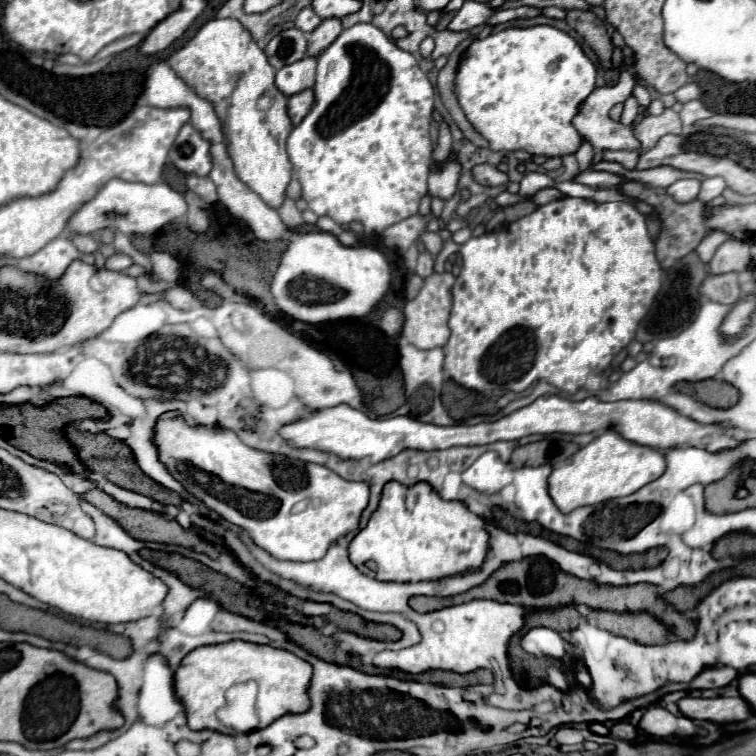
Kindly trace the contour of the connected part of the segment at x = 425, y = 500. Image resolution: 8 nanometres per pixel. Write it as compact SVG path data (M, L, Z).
M387 482L381 492L379 508L371 514L367 526L351 540L349 560L359 568L369 560L375 562L377 580L383 582L419 582L419 580L439 580L449 574L461 574L465 570L477 570L489 550L489 534L483 530L483 518L469 512L463 502L443 500L431 484L419 482L405 486L399 482Z

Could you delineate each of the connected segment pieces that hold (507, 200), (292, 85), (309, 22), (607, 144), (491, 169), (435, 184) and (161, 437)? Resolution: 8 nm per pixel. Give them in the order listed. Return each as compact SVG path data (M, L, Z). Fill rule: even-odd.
M505 190L495 198L495 202L499 207L507 207L510 205L514 205L524 199L531 199L531 197L521 197L518 194L511 194L507 190Z
M307 56L295 64L283 66L281 70L277 70L277 76L275 76L277 88L285 96L293 96L307 88L313 88L315 86L315 64L317 64L317 58Z
M303 8L295 18L295 26L299 26L303 32L313 32L319 24L321 24L321 18L311 8Z
M627 64L621 66L621 78L615 86L603 86L603 88L595 88L587 100L583 100L583 104L579 106L579 112L577 116L573 118L573 126L579 130L579 134L583 136L583 140L587 140L593 148L599 148L599 150L639 150L641 144L639 140L635 138L633 130L629 126L623 126L621 122L615 122L611 120L607 114L609 110L619 104L619 102L625 102L631 92L633 92L633 86L635 86L635 80L633 80L633 74L627 70Z
M477 164L471 172L473 172L475 182L479 182L479 184L483 184L483 186L499 186L499 184L507 184L507 182L509 182L507 174L499 172L499 170L497 170L495 166L491 166L491 164Z
M451 160L445 164L443 170L433 170L429 174L429 194L447 200L455 194L457 180L459 180L459 164Z
M177 410L165 412L157 418L153 444L157 446L159 462L175 480L179 480L185 486L189 494L199 498L209 510L215 510L227 522L243 528L259 548L263 548L277 560L311 562L323 558L327 548L337 538L357 530L359 516L369 502L367 482L343 480L339 474L325 466L249 448L229 428L201 424L189 426Z

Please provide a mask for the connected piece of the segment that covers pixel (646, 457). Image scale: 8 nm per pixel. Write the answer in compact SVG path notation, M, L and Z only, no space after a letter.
M607 430L593 442L583 446L569 460L553 468L553 474L549 476L549 494L559 510L567 514L579 506L629 496L631 492L637 492L645 484L657 480L665 472L665 468L665 452L623 440L619 432Z

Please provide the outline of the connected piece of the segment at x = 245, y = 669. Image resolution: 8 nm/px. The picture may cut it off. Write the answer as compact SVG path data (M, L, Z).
M231 640L225 644L199 646L191 650L175 670L175 694L185 706L187 724L191 730L217 730L231 734L223 724L215 722L215 712L225 704L225 690L233 684L255 680L259 684L257 714L259 728L269 726L273 720L287 712L305 712L309 708L309 680L311 664L287 650L277 650L273 646L251 644L243 640Z

